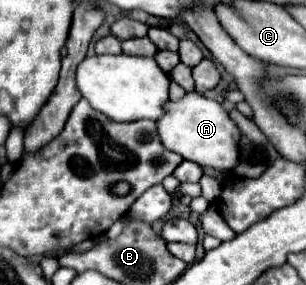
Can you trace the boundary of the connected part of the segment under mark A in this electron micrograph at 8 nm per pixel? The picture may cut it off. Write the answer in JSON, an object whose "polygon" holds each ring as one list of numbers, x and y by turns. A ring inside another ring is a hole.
{"polygon":[[198,92,184,94,184,98,164,104,164,114,156,120,156,132,166,150,180,154,184,160,192,160,200,166,216,170,232,170,238,164,238,128,230,120,228,112,210,98]]}

